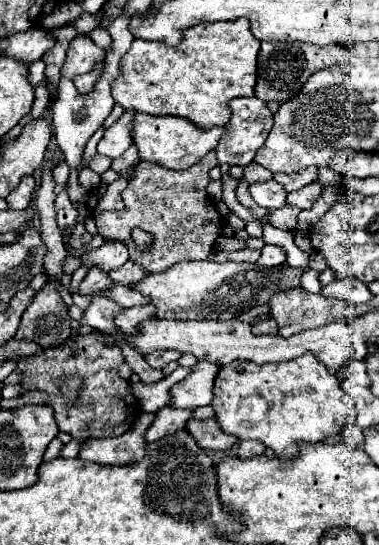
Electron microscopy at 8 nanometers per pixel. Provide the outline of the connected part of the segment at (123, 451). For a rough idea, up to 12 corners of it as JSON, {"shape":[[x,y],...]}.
{"shape":[[143,412],[123,436],[83,442],[77,458],[117,464],[145,456]]}

